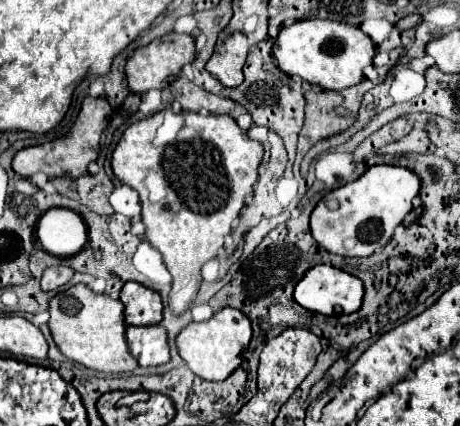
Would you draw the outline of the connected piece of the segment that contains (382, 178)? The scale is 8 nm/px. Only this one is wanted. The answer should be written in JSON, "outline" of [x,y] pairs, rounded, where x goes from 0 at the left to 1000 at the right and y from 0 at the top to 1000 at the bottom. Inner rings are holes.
{"outline":[[[807,390],[785,418],[711,455],[676,502],[676,549],[693,577],[737,601],[807,601],[828,587],[859,535],[898,493],[915,418],[880,390]]]}

